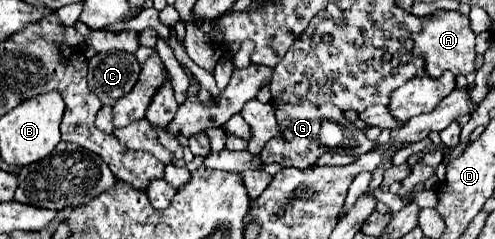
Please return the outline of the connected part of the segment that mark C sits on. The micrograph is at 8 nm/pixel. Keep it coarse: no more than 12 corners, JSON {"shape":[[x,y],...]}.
{"shape":[[97,53],[89,89],[115,105],[139,79],[135,55]]}

